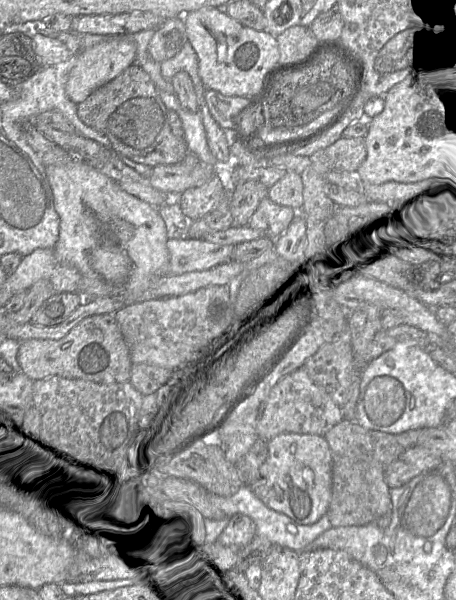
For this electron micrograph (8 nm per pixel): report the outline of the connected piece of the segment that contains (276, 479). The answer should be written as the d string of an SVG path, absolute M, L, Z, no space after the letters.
M284 433L267 442L268 456L260 468L260 479L249 486L251 491L270 509L286 515L301 525L317 522L327 513L332 490L332 455L326 439L310 434Z

